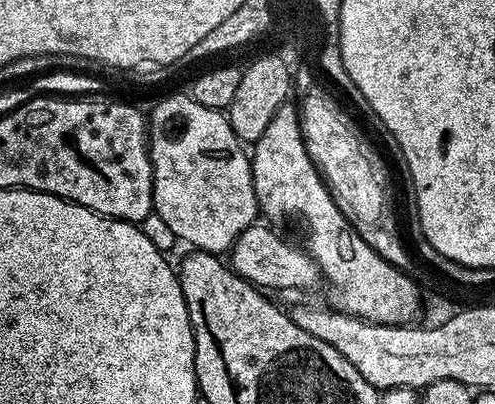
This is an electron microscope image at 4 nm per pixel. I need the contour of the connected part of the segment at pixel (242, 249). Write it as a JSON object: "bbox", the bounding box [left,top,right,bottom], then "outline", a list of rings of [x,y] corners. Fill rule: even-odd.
{"bbox":[231,222,322,291],"outline":[[[264,222],[252,223],[233,242],[231,248],[231,266],[233,271],[243,277],[248,283],[258,289],[269,291],[301,291],[304,287],[313,287],[322,278],[317,262],[309,255],[308,251],[288,243],[281,235],[276,235]],[[266,287],[266,288],[265,288]],[[269,290],[269,291],[268,291]]]}

